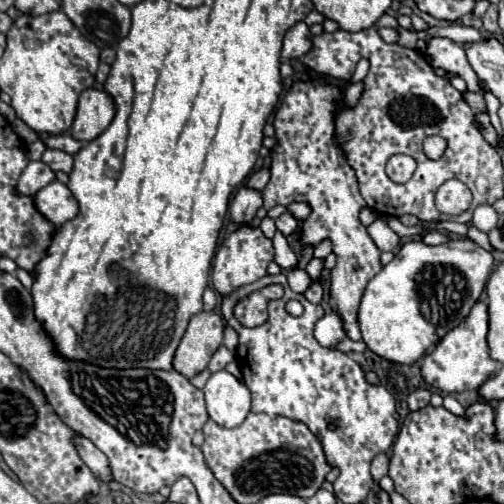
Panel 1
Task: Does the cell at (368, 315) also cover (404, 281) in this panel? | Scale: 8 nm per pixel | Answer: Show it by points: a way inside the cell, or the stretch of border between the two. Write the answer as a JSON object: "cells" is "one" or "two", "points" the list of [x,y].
{"cells":"one","points":[[364,312],[388,296]]}

